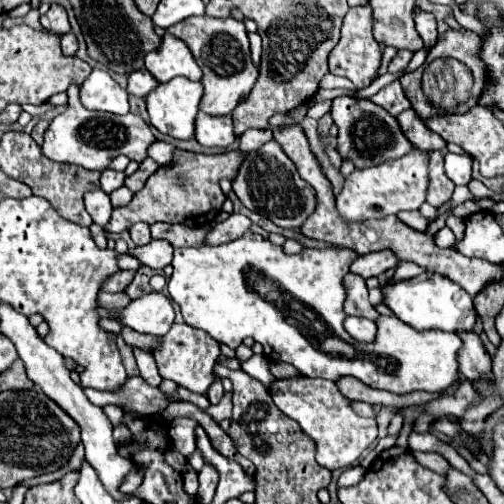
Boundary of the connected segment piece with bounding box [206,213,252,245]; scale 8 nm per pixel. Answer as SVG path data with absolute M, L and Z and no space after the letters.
M232 213L226 221L218 223L206 237L206 245L218 245L218 243L226 243L232 239L242 237L244 233L250 231L252 221L240 213Z

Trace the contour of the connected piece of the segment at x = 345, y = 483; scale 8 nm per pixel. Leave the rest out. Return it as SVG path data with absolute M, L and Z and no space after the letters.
M356 465L356 467L350 467L350 469L346 469L342 475L340 475L340 479L338 479L338 485L340 487L350 487L350 485L356 485L356 483L360 483L362 481L362 477L366 475L366 467L362 467L362 465Z

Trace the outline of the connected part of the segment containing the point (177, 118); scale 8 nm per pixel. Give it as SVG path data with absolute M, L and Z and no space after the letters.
M174 77L168 83L160 83L146 97L150 123L170 137L192 139L202 95L202 83L194 83L186 77Z

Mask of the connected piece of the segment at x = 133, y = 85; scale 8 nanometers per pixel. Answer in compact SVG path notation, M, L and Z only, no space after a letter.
M134 71L130 77L128 77L128 93L130 95L136 95L136 97L146 97L154 87L158 85L158 81L146 71Z

